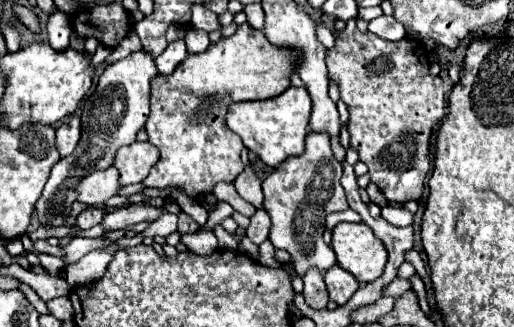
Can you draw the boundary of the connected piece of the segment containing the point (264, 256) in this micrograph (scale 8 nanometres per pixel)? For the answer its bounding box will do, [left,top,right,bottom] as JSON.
[259,240,281,268]

